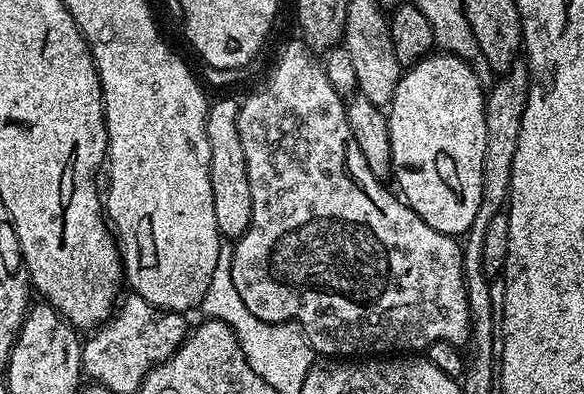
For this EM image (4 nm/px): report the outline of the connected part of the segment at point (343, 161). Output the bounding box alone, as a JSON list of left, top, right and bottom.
[231,40,471,359]

